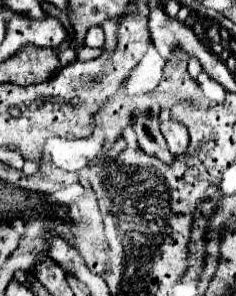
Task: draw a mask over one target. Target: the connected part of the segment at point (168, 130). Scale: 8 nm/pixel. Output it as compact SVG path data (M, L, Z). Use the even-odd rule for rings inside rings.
M160 119L160 131L168 143L172 155L184 155L188 149L188 131L174 119Z

